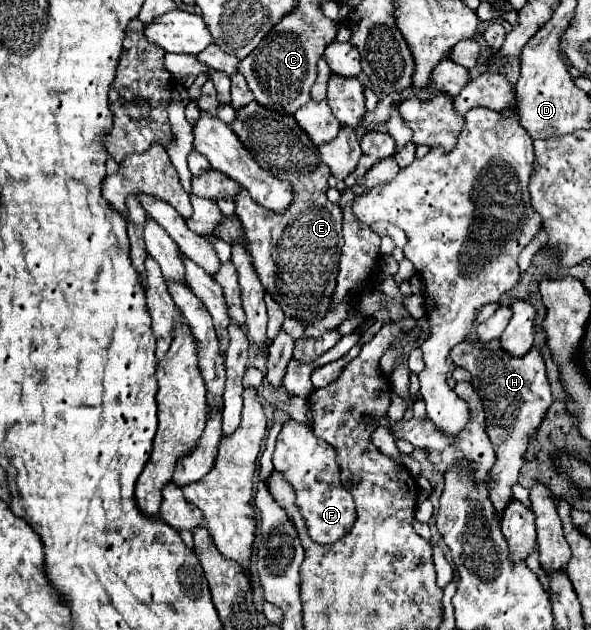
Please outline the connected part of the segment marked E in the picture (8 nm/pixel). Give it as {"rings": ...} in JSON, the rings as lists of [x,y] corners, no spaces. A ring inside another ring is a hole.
{"rings":[[[252,101],[236,109],[236,119],[230,127],[258,165],[274,177],[288,181],[294,195],[286,213],[276,213],[258,205],[246,189],[240,189],[234,197],[234,213],[246,229],[254,269],[266,291],[272,293],[286,315],[316,323],[328,313],[332,303],[342,247],[342,211],[326,197],[330,167],[320,159],[316,145],[290,113],[272,111]]]}

